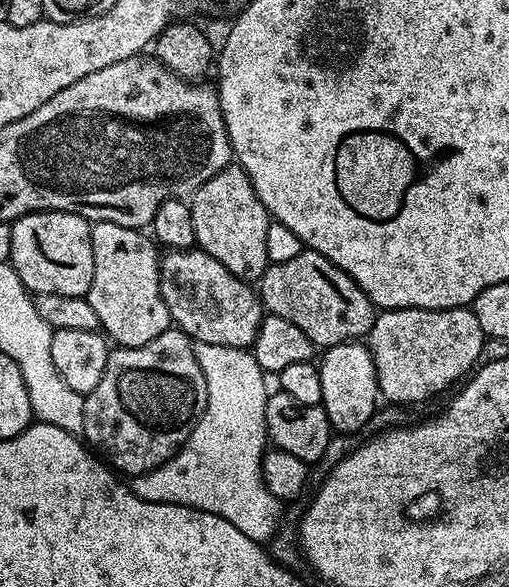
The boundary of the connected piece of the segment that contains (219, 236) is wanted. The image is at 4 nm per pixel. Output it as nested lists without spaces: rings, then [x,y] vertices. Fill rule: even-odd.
[[[232,165],[209,177],[209,181],[190,196],[189,204],[198,250],[221,261],[221,265],[225,265],[225,269],[229,269],[229,273],[238,279],[262,279],[269,265],[265,253],[265,233],[269,233],[273,220],[265,205],[261,205],[261,197],[257,197],[242,167]]]

